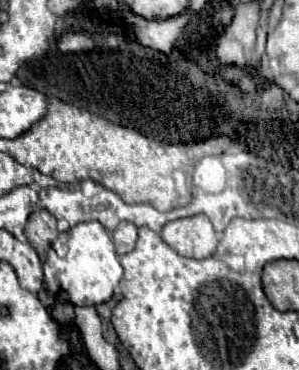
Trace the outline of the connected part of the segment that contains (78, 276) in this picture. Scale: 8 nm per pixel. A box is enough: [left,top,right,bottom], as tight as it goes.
[44,221,123,305]

